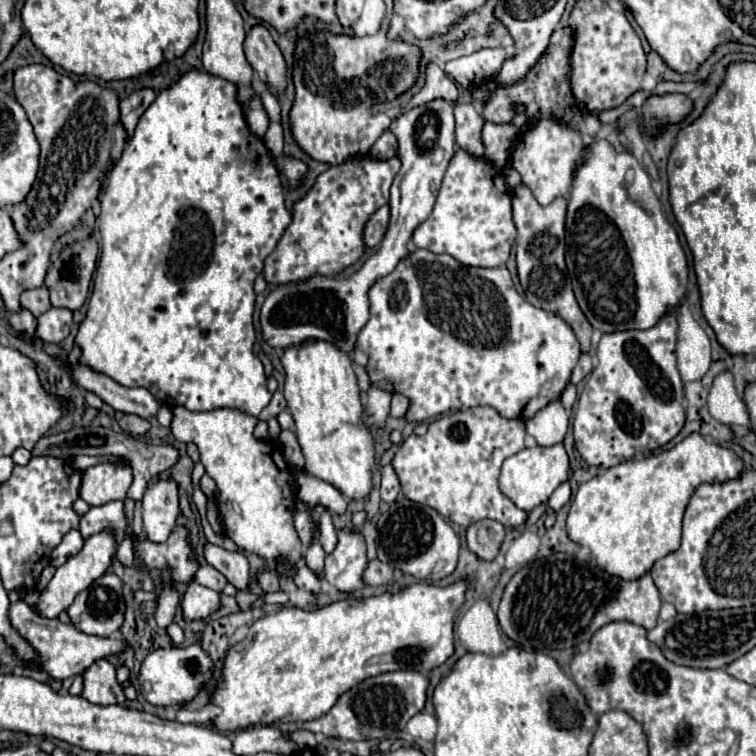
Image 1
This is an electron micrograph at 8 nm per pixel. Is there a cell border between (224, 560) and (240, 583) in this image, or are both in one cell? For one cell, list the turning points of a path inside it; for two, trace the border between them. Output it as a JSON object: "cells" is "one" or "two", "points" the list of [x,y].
{"cells":"one","points":[[233,566]]}

